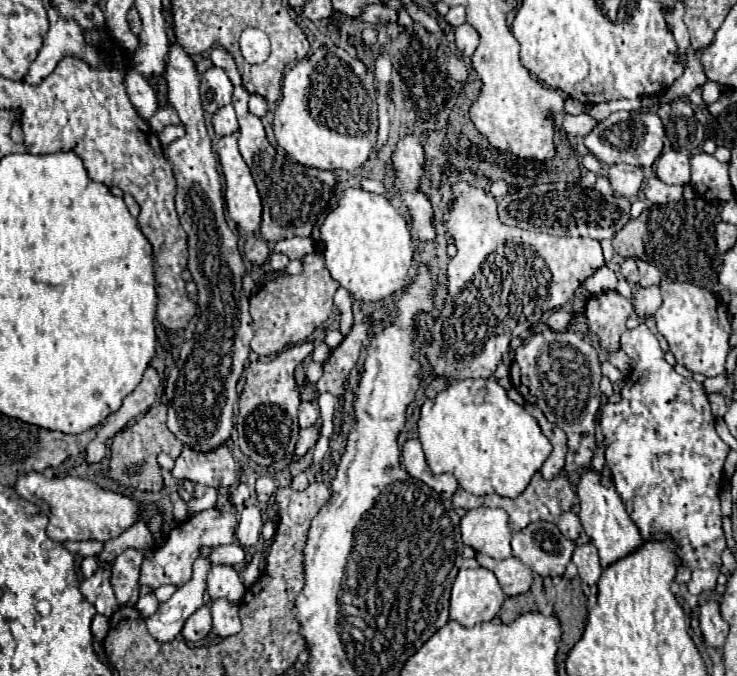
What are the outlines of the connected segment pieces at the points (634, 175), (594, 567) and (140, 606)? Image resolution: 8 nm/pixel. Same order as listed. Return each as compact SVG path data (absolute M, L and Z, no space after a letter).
M620 163L620 165L612 165L608 169L608 179L616 193L620 193L624 197L634 197L640 191L642 181L646 179L646 173L644 173L644 167Z
M592 543L586 545L576 545L572 561L578 565L578 575L588 583L594 585L600 579L602 567L600 567L600 559L598 559L598 551Z
M146 593L146 595L142 595L140 599L138 599L138 603L136 603L136 609L140 611L140 615L146 619L146 617L150 617L156 609L158 609L158 599L154 597L154 593Z

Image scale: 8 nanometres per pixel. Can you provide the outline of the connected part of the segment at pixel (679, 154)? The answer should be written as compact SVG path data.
M666 151L658 159L658 179L668 185L690 183L690 153L688 151Z

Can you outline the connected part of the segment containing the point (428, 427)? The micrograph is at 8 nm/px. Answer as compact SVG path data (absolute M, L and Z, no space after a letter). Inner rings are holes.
M494 377L454 381L434 399L426 401L418 419L418 439L434 473L452 473L460 487L474 495L496 493L510 499L516 499L528 487L532 475L552 453L552 443L540 431L538 421L510 399L506 389L500 387Z

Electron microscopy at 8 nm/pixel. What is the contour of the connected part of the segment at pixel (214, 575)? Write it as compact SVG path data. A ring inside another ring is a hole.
M214 565L208 571L208 593L212 601L226 599L228 603L238 605L242 595L246 593L246 587L232 567Z

